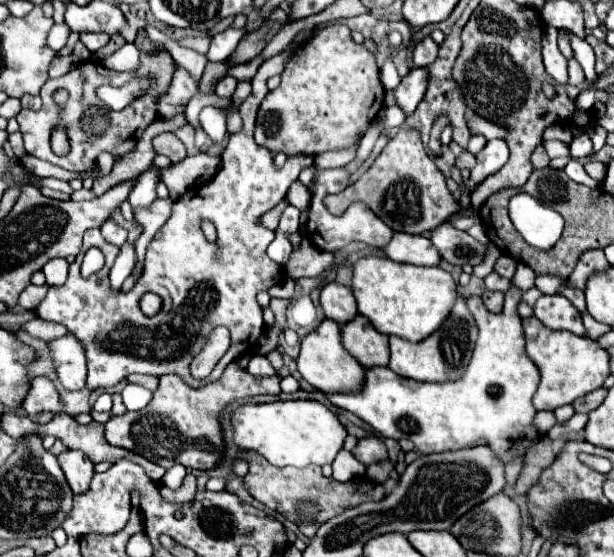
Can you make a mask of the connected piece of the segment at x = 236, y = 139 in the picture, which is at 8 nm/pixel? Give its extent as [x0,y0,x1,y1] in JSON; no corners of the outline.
[34,41,314,389]

